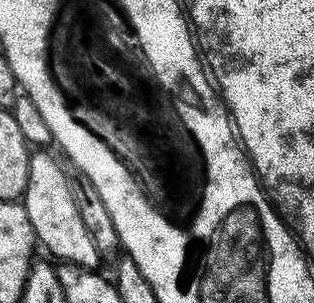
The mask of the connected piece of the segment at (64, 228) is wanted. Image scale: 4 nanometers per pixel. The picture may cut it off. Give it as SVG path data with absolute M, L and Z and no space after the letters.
M31 154L27 187L22 196L25 212L29 212L29 224L33 224L33 232L38 245L52 254L52 259L60 258L63 264L70 264L80 269L98 269L101 255L85 224L81 220L79 203L73 193L73 186L67 183L67 174L63 166L51 154Z

